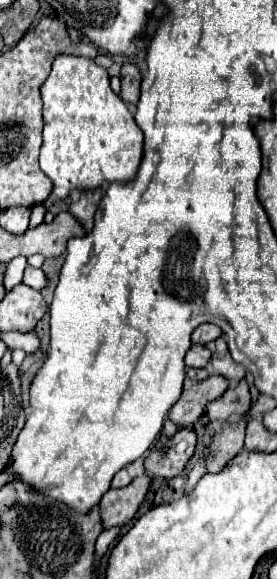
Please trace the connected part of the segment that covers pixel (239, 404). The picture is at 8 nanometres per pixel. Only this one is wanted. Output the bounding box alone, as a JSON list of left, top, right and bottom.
[206,379,250,431]

